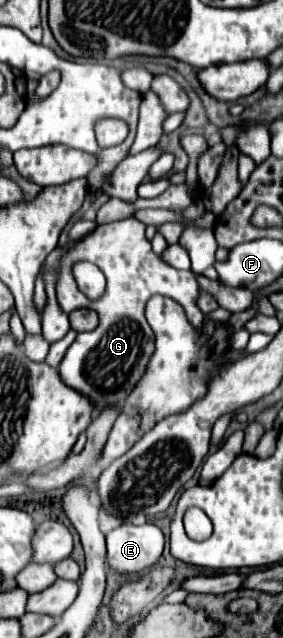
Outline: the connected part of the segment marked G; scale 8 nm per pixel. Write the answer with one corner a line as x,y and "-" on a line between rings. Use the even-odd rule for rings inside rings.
135,216
97,226
63,258
56,286
59,306
67,314
72,312
72,308
93,308
99,314
99,326
93,332
77,334
59,366
59,374
69,388
89,398
95,410
123,406
125,398
129,398
137,382
145,376
149,358
155,350
155,334
145,320
145,304
153,294
163,294
177,300
199,334
197,344
203,346
207,342
207,334
203,332
205,314
197,306
199,284
195,274
175,270
155,256
151,242
145,238
145,224
-
75,262
93,262
101,268
107,278
107,290
101,298
89,300
79,292
79,286
71,274

